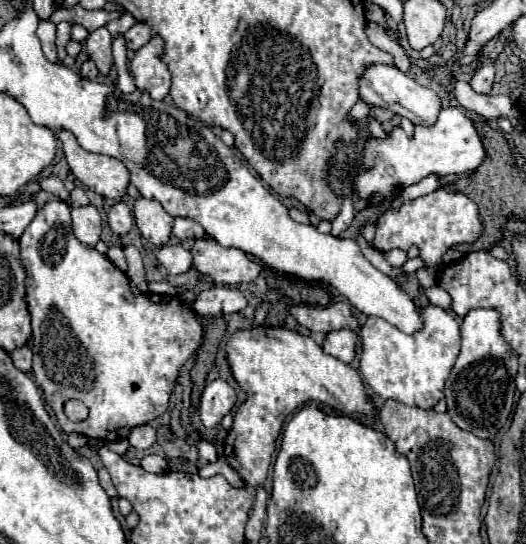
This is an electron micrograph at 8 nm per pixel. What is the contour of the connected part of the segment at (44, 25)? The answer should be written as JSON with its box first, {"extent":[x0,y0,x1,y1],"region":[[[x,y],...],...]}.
{"extent":[38,21,60,63],"region":[[[40,21],[40,25],[38,25],[38,37],[40,37],[40,43],[42,43],[44,57],[50,63],[60,63],[58,61],[58,53],[56,53],[56,45],[54,45],[56,25],[52,21]]]}

